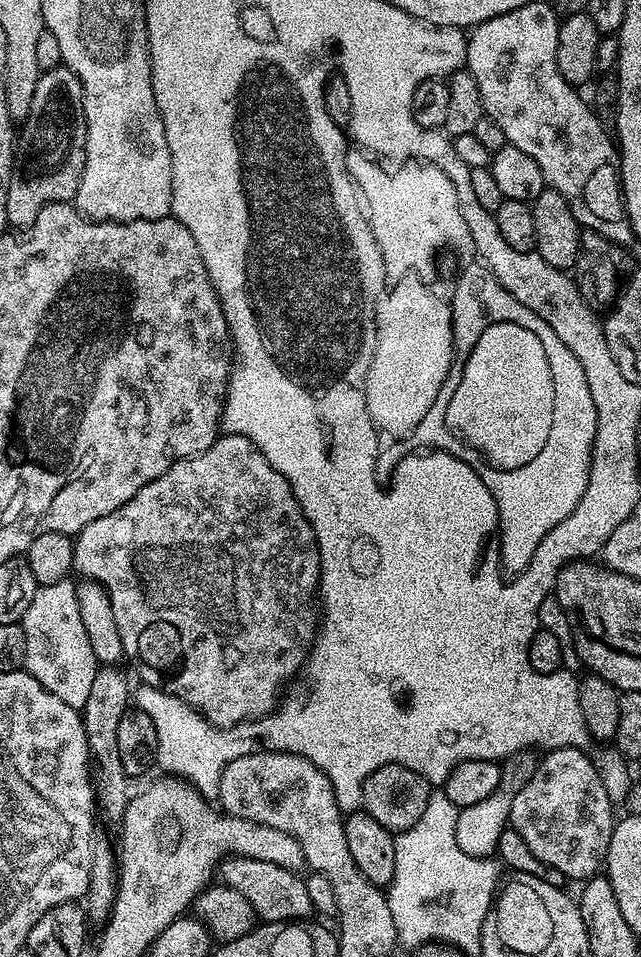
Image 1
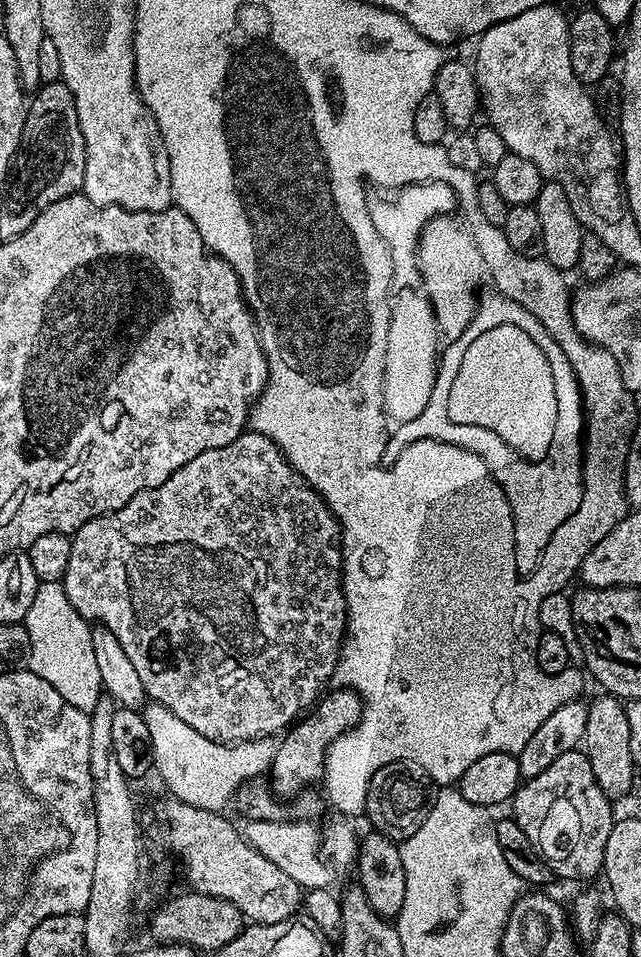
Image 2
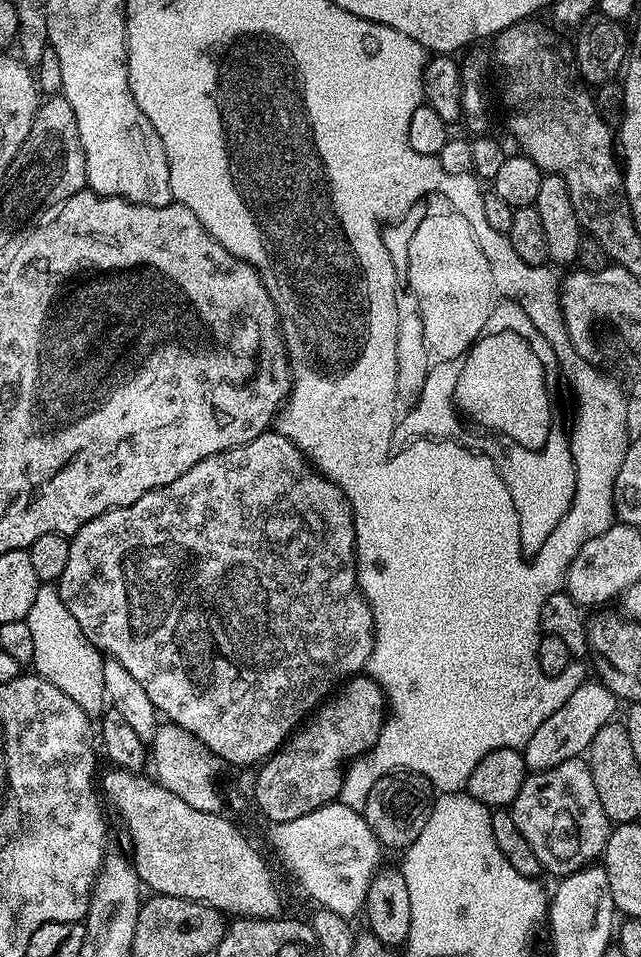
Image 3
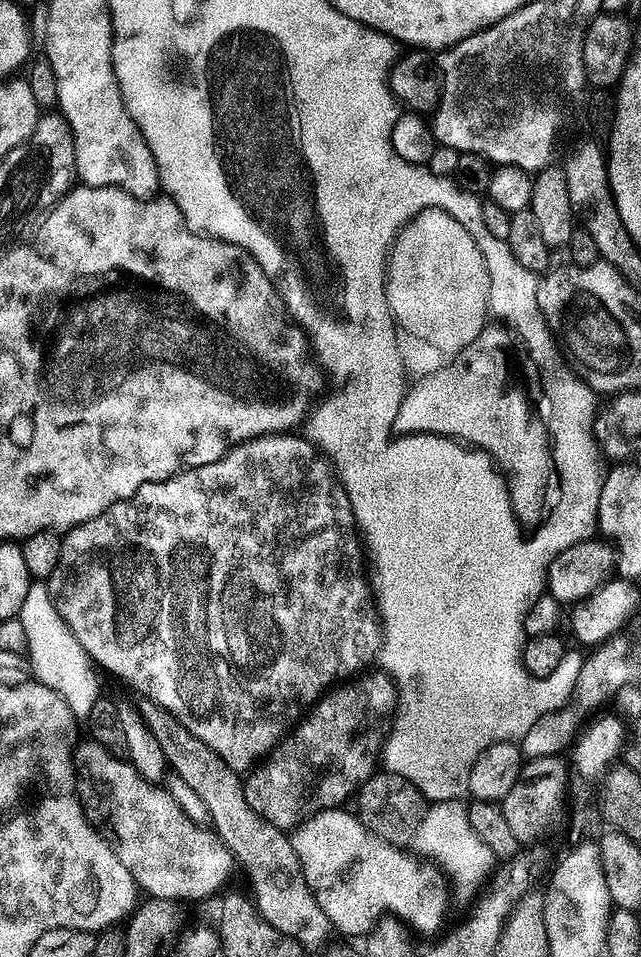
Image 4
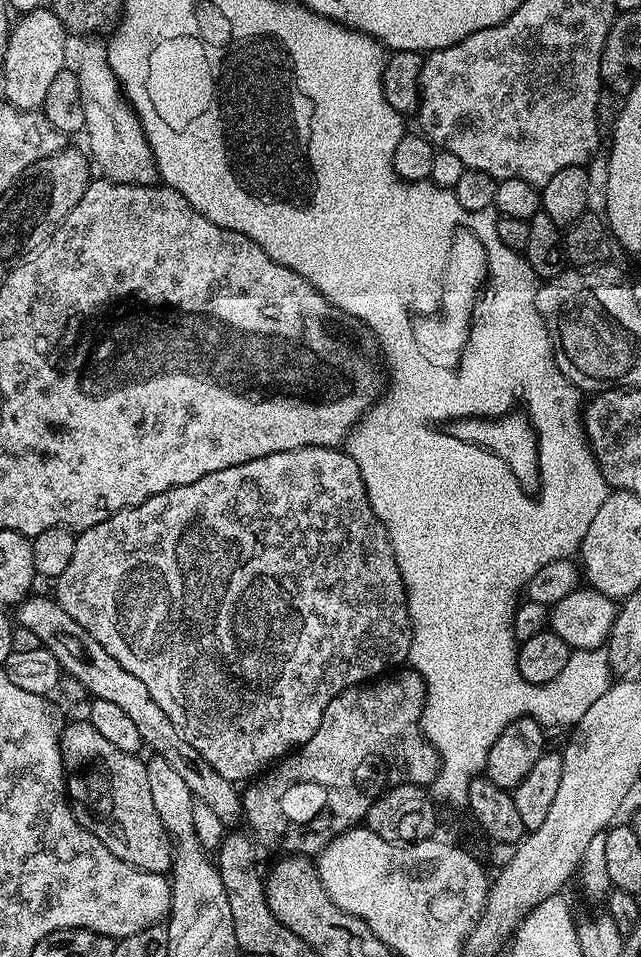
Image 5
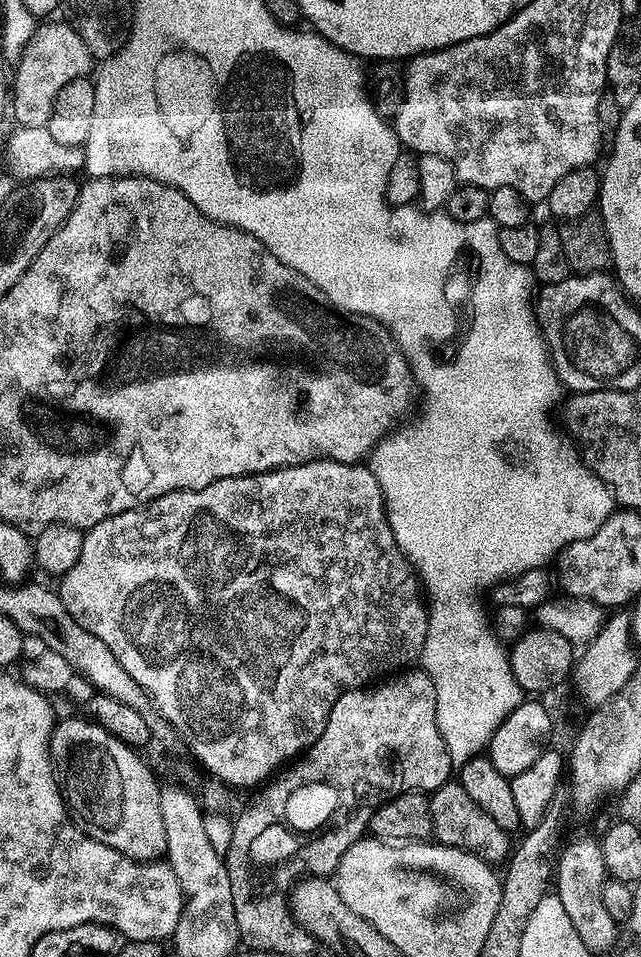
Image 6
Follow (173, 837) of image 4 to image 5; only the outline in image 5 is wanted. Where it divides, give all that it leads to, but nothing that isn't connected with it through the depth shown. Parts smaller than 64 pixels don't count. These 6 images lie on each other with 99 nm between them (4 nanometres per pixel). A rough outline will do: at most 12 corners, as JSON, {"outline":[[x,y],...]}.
{"outline":[[87,722],[60,753],[76,821],[118,859],[167,873],[174,845],[147,763]]}

